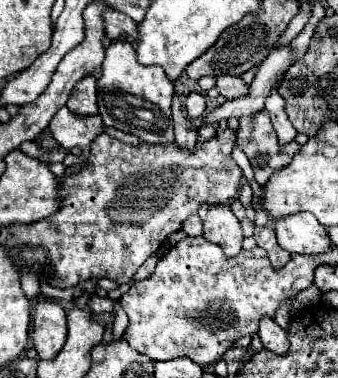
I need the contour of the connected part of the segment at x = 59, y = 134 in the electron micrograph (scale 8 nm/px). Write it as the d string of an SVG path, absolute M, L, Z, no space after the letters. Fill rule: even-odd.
M62 106L56 116L52 118L50 126L52 138L66 150L72 150L80 146L84 154L88 154L88 148L92 140L104 130L100 116L76 116L66 106Z

